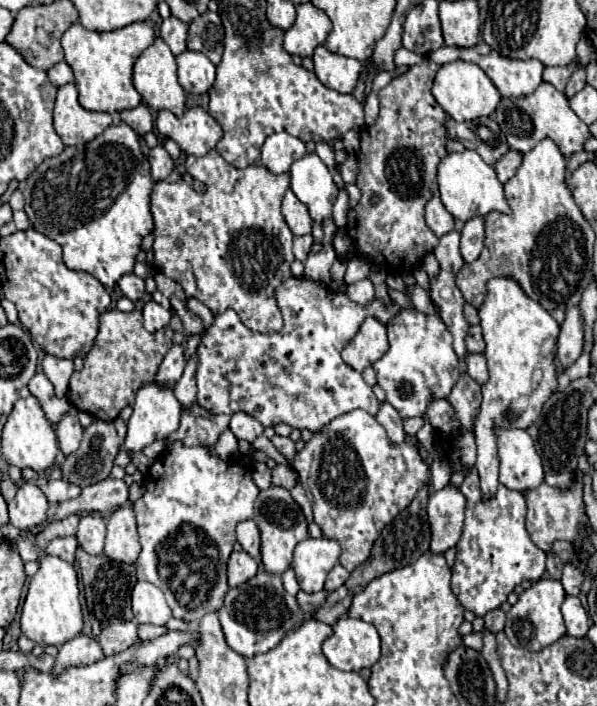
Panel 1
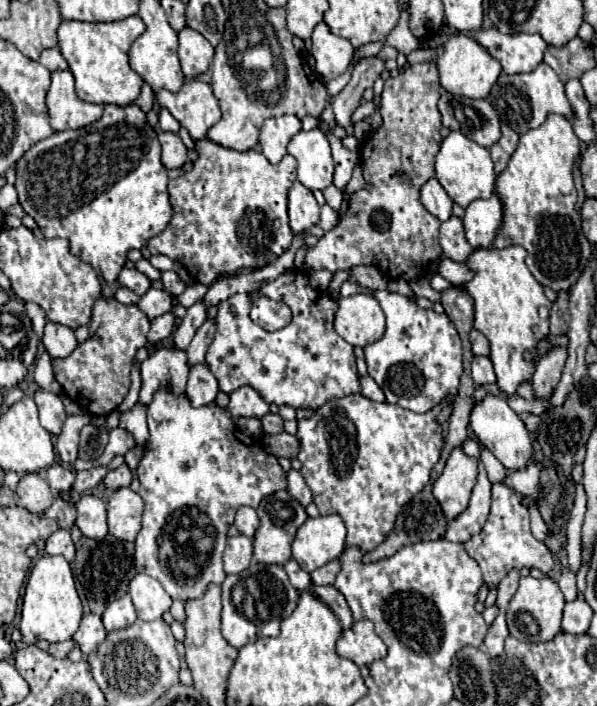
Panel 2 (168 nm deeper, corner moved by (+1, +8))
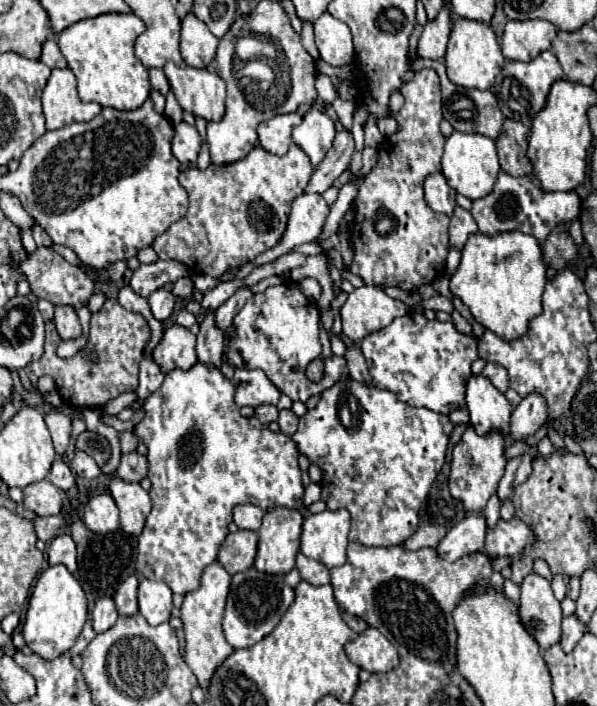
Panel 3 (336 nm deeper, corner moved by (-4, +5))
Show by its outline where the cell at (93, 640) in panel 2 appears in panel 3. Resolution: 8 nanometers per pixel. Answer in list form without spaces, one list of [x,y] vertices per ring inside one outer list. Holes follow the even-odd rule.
[[[113,598],[97,600],[97,604],[95,604],[93,612],[91,612],[91,618],[93,618],[93,628],[95,628],[97,634],[109,630],[117,622],[117,618],[119,618]]]

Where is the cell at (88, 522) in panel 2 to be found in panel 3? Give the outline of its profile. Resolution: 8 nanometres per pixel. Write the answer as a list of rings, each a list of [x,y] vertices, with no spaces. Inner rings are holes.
[[[109,494],[89,498],[83,508],[83,522],[93,532],[113,532],[119,528],[119,510]]]

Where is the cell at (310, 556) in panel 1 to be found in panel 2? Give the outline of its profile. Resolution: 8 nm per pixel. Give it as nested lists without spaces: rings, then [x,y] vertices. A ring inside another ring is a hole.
[[[338,515],[306,519],[292,543],[292,557],[298,561],[300,569],[312,573],[342,555],[344,537],[346,527]]]

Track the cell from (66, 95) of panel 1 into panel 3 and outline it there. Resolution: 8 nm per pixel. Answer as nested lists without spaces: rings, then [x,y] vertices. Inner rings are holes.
[[[55,68],[51,72],[41,100],[47,130],[57,130],[73,122],[87,122],[101,112],[99,104],[95,102],[85,104],[79,100],[75,78],[69,68],[65,70]]]

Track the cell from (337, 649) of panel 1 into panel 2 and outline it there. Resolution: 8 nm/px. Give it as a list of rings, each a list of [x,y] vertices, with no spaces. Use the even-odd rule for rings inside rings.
[[[368,619],[356,621],[350,629],[344,629],[336,641],[336,653],[354,661],[358,667],[370,665],[386,655],[384,641],[376,635],[374,623]]]

